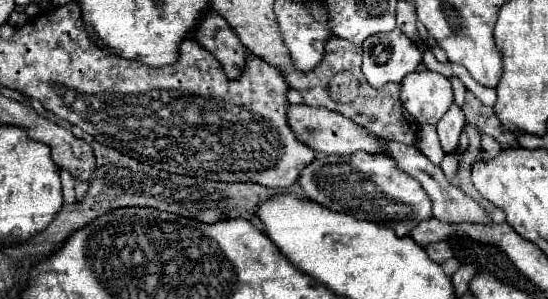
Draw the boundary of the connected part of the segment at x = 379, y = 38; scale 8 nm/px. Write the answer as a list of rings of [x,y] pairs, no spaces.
[[[400,28],[386,34],[374,34],[362,44],[362,74],[372,88],[388,82],[400,82],[422,62],[422,52],[404,36]]]

